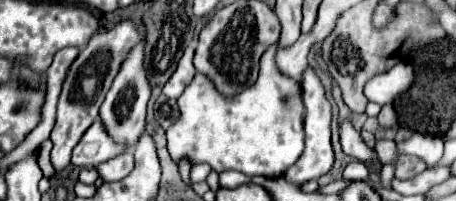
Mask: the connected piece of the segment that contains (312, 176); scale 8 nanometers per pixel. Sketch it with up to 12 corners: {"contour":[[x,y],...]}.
{"contour":[[312,66],[302,72],[306,150],[286,172],[304,184],[334,164],[332,106]]}

